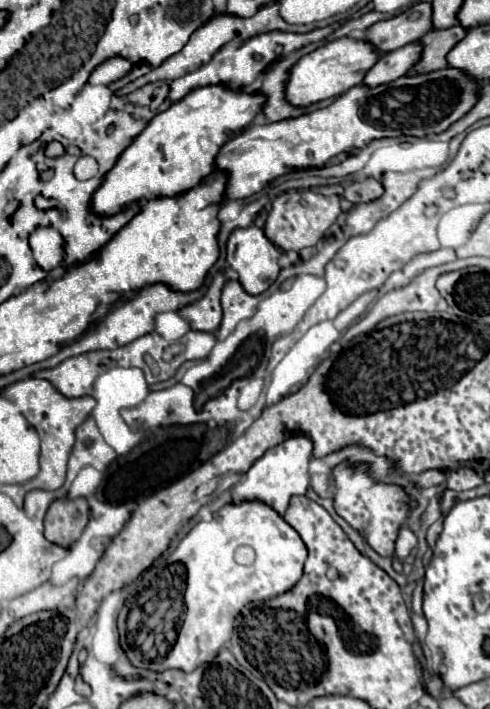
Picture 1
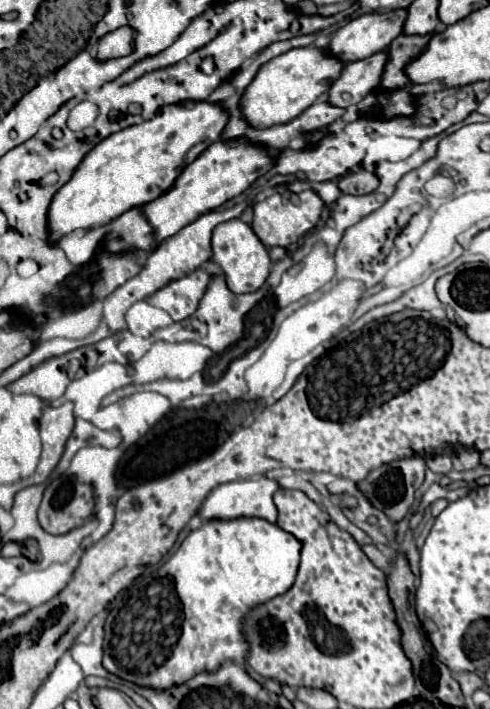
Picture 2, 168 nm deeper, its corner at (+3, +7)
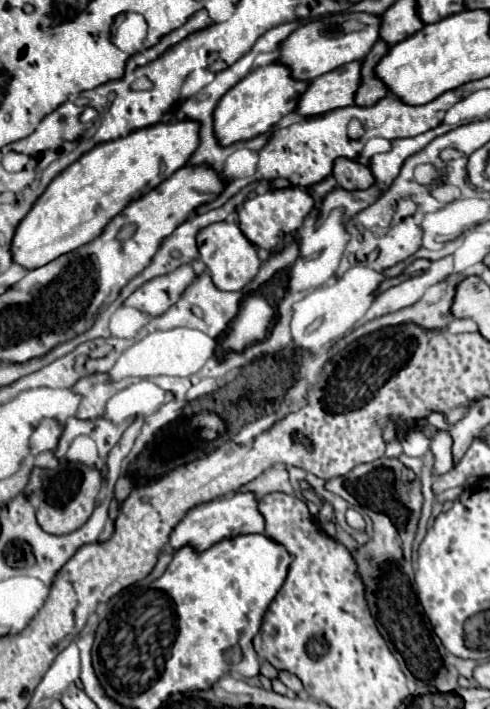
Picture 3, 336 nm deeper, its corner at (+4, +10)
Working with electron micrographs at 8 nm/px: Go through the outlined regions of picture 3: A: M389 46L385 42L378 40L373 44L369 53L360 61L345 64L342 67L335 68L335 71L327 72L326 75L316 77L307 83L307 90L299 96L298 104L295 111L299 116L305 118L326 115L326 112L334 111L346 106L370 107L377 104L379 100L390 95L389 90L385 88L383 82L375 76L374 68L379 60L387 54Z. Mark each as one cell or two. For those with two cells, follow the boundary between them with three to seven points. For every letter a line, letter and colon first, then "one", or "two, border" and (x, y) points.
A: two, border (360, 61), (359, 83), (354, 91), (354, 104)

